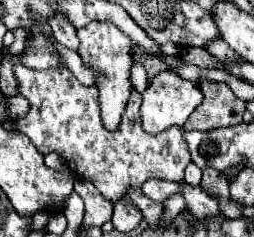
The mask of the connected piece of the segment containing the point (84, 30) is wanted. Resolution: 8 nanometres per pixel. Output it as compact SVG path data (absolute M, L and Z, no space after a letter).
M92 21L90 25L86 27L80 27L78 29L78 39L80 39L80 57L84 59L84 63L98 71L98 79L96 79L96 87L100 89L100 107L102 107L102 123L106 129L116 129L118 123L120 123L120 117L124 113L124 107L128 103L128 97L130 97L130 91L132 91L132 85L130 85L130 67L134 65L132 63L132 57L130 57L130 39L120 31L116 29L112 23L100 23L100 21Z

